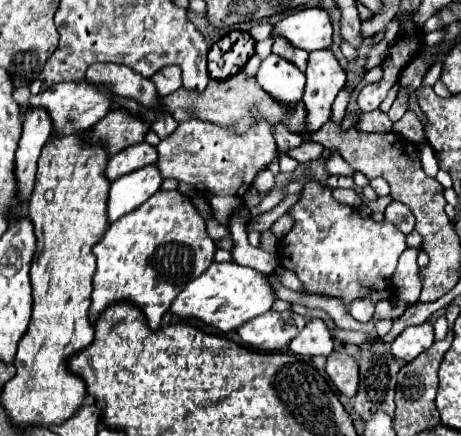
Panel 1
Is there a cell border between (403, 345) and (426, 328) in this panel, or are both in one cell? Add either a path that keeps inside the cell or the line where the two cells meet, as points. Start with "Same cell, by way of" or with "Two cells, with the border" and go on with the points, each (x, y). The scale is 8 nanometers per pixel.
Same cell, by way of (413, 337)

